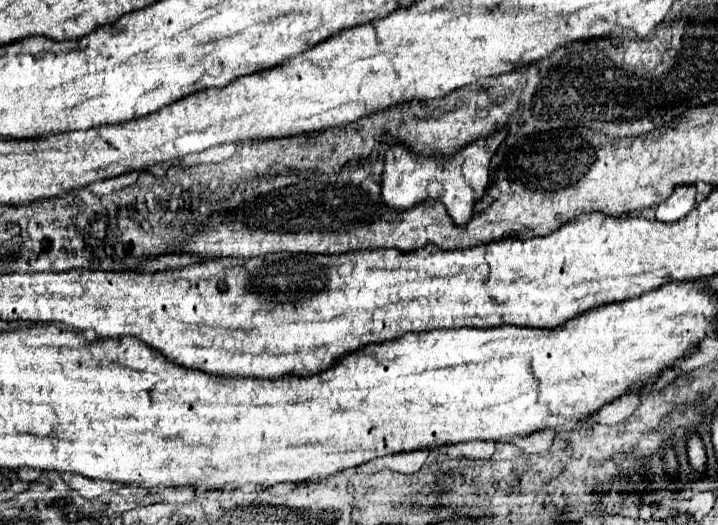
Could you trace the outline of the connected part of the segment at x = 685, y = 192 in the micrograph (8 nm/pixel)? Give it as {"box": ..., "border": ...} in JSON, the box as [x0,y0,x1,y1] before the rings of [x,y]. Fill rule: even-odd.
{"box":[657,185,695,223],"border":[[[683,185],[673,191],[669,199],[665,199],[657,207],[657,221],[663,223],[673,223],[685,217],[693,207],[695,207],[695,187],[693,185]]]}

